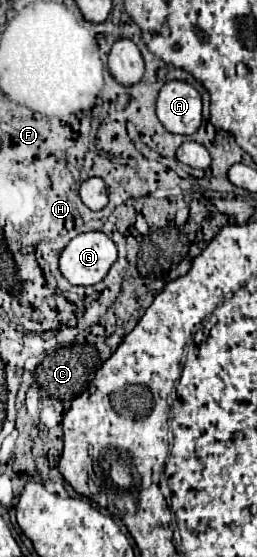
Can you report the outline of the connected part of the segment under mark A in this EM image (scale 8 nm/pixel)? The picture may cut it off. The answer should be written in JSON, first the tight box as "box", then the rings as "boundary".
{"box":[157,80,201,134],"boundary":[[[179,80],[167,82],[157,98],[157,118],[171,134],[193,134],[201,124],[199,92]]]}

